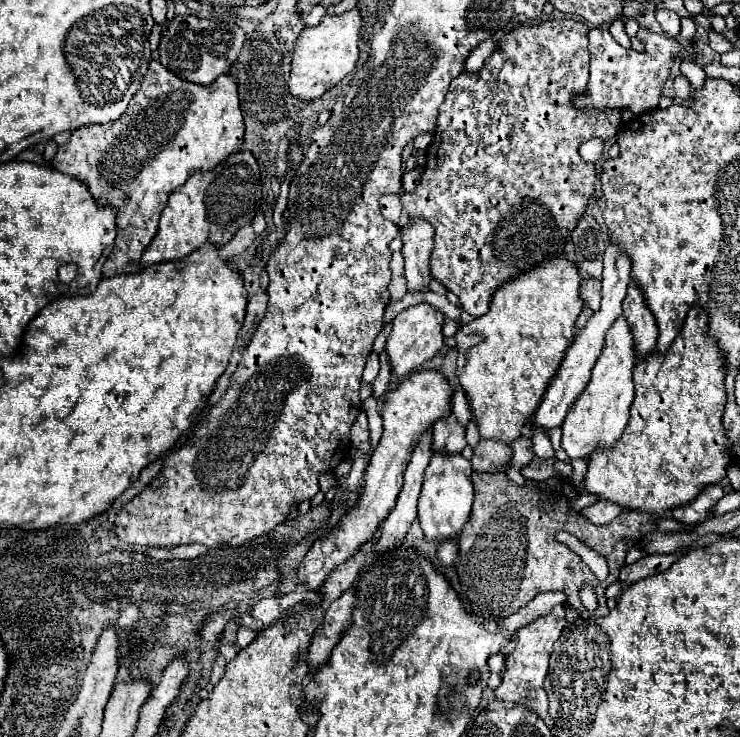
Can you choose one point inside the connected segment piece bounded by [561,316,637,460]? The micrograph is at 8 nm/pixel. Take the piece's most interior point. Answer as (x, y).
(599, 416)

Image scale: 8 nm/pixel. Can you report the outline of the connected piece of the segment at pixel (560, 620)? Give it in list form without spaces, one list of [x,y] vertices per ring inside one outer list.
[[[555,606],[551,614],[541,616],[537,620],[533,620],[531,624],[517,630],[517,646],[505,658],[505,672],[501,672],[503,682],[495,690],[495,698],[505,700],[505,702],[527,704],[543,720],[545,720],[545,716],[549,716],[549,700],[547,700],[547,694],[543,690],[543,680],[547,676],[547,666],[549,666],[549,656],[553,652],[553,644],[561,636],[563,628],[565,628],[565,608]]]

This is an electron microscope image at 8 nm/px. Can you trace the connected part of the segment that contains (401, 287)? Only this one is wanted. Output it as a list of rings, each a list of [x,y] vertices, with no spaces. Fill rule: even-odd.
[[[393,276],[391,282],[389,282],[389,294],[391,294],[391,298],[393,300],[399,300],[399,298],[405,296],[405,292],[407,292],[405,278],[403,276]]]

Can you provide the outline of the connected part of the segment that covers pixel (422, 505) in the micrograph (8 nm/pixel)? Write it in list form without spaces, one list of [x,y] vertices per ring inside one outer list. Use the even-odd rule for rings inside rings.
[[[441,452],[433,454],[425,470],[425,480],[419,496],[419,520],[425,538],[441,542],[447,538],[455,538],[461,532],[461,528],[469,518],[471,502],[473,502],[471,474],[473,474],[471,462],[465,460],[461,454],[451,454],[451,456],[445,456]]]

